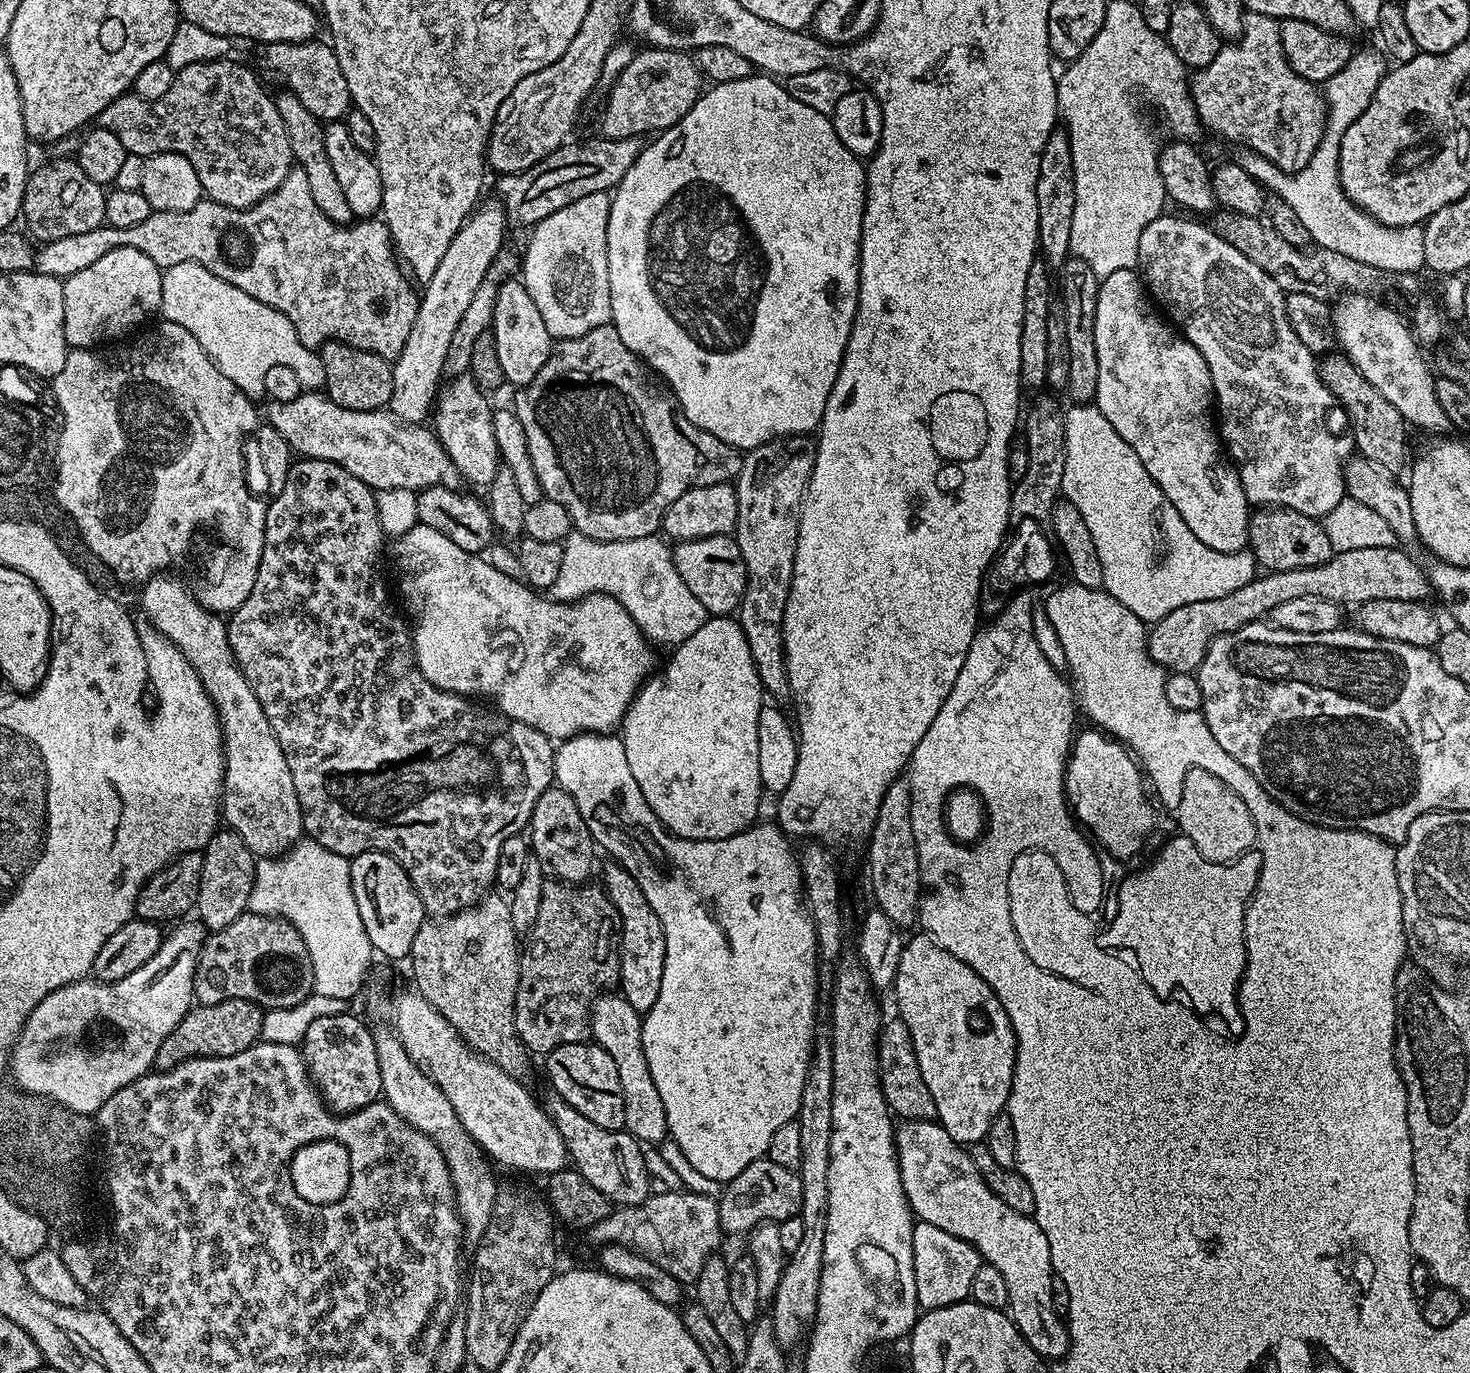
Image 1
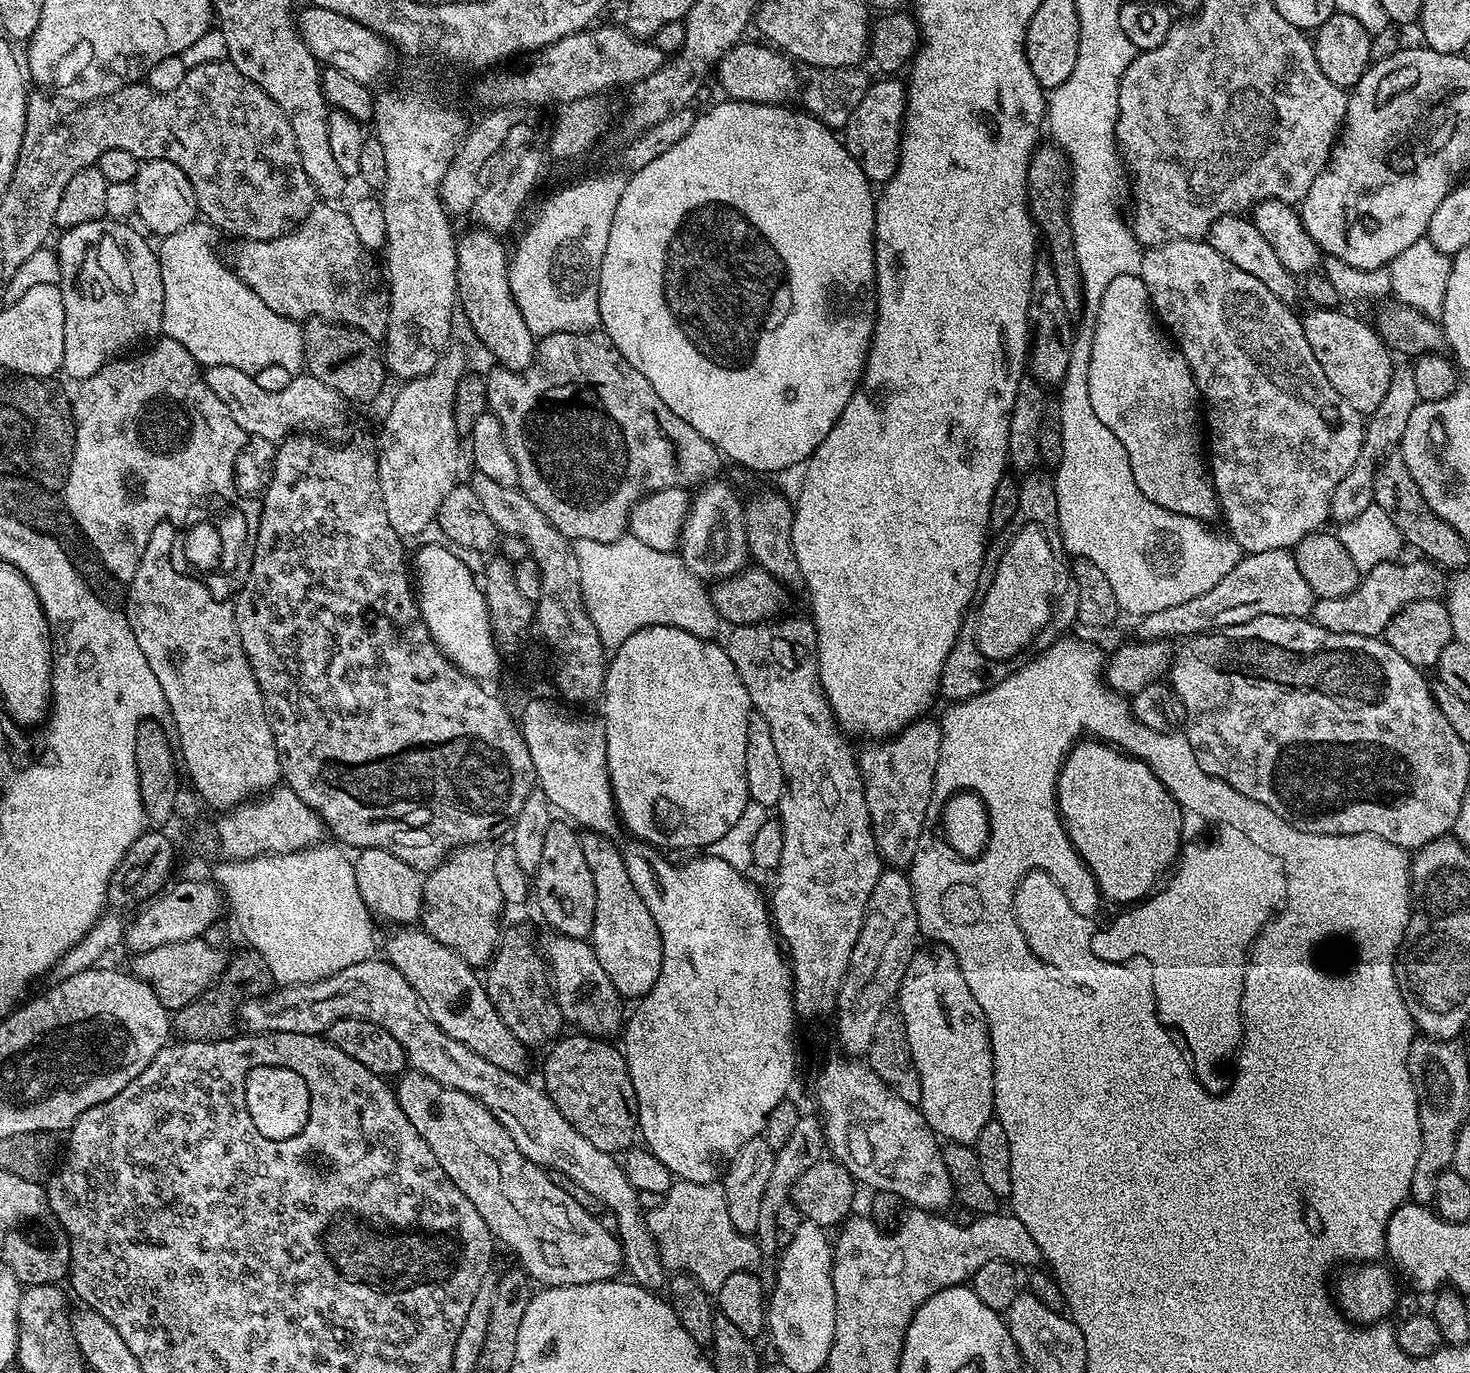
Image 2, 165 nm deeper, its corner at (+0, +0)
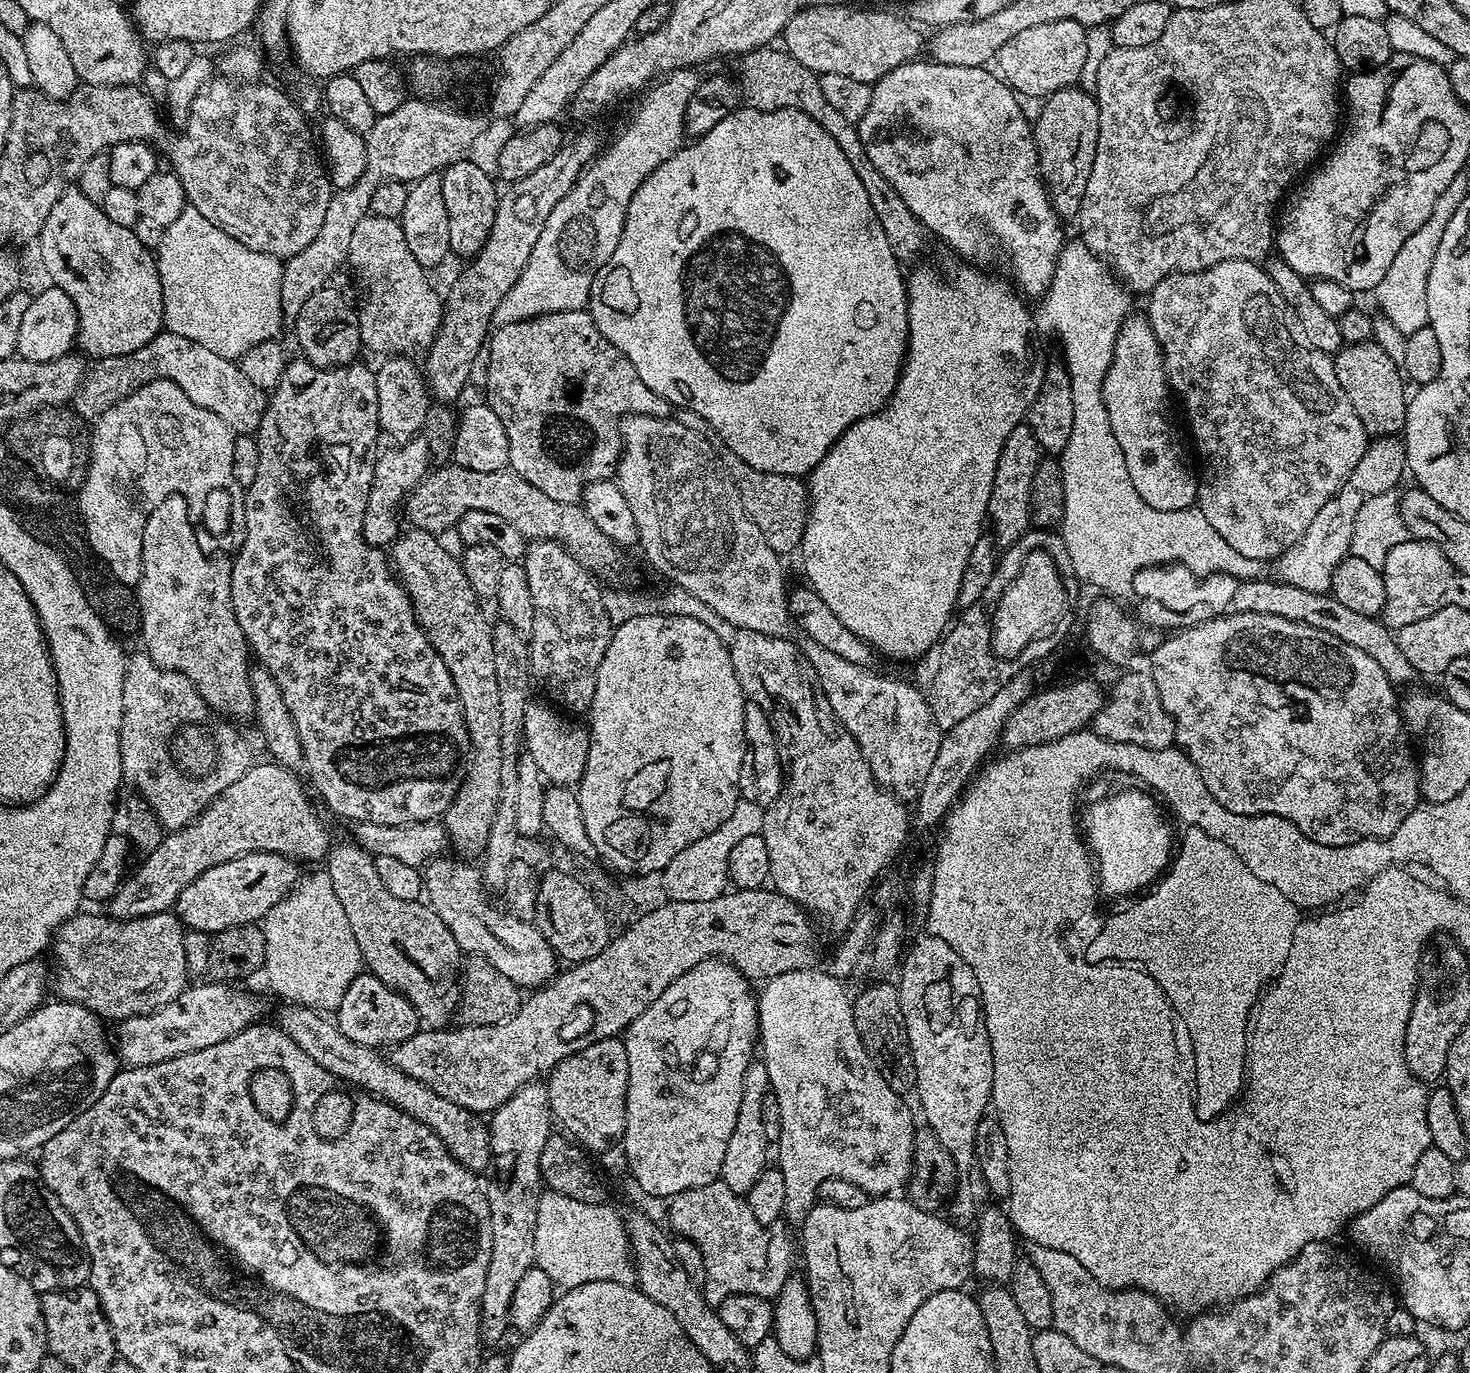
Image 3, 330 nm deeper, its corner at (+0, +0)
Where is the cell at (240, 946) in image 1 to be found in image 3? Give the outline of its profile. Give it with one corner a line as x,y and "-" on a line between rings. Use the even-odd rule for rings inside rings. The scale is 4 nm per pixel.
175,911
159,912
133,920
114,920
107,914
84,915
71,916
54,937
56,964
60,967
54,972
54,992
59,999
86,1006
107,1021
123,1022
132,1016
145,1016
174,1002
174,998
178,998
189,987
186,928

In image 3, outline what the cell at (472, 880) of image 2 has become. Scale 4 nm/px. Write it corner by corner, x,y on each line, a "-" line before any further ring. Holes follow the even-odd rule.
407,529
393,541
390,562
397,579
407,591
424,633
428,635
434,650
438,650
442,662
446,662
446,670
450,670
450,678
460,699
460,709
468,731
470,759
460,788
452,799
452,805
444,813
442,823
451,847
456,847
461,857
479,857
488,842
490,826
496,817
502,763
502,749
499,746
502,715
497,671
494,668
494,624
484,617
480,609
482,600
472,588
461,561
444,551
435,533

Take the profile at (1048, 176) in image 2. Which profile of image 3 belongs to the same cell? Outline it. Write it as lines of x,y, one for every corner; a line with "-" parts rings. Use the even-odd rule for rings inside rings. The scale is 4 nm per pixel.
1080,86
1060,88
1043,101
1044,109
1040,117
1034,120
1032,136
1036,139
1036,157
1040,163
1040,179
1048,192
1054,210
1060,215
1061,221
1079,217
1082,206
1082,194
1086,194
1086,182
1090,182
1090,170
1094,170
1094,154
1098,146
1098,106
1095,95
1086,93

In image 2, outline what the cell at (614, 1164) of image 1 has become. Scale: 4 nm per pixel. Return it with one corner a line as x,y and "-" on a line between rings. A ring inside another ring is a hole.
400,926
393,932
396,933
385,944
383,941
382,952
383,948
385,952
383,955
389,964
394,965
400,971
402,978
406,978
406,982
416,991
421,1004
428,1011
428,1017
443,1032
450,1034
450,1038
462,1042
462,1046
470,1046
470,1050
474,1050
474,1054
482,1054
482,1058
486,1058
486,1062
494,1062
494,1066
498,1066
515,1076
527,1077
529,1075
529,1045
523,1044
510,1030
510,1026
506,1026
506,1022
502,1022
494,1002
490,1002
488,990
484,987
477,969
469,966
454,950
442,946
442,942
438,942
429,932
425,932
423,927

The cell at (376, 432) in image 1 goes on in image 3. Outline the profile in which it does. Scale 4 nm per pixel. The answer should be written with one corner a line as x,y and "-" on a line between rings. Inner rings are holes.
167,330
160,331
154,339
146,342
146,346
125,356
101,360
95,367
93,372
89,371
85,375
84,381
76,391
76,395
80,397
81,412
89,415
100,412
102,408
107,408
108,404
116,400
118,396
126,399
130,394
134,394
134,390
138,390
144,384
149,384
152,380
174,382
178,386
178,390
182,390
182,394
186,394
186,398
190,398
190,402
198,402
206,410
218,414
218,418
222,418
222,422
226,422
226,426
230,426
237,434
255,434
260,429
264,409
268,407
269,397
266,395
265,389
254,386
254,382
250,382
250,378
246,378
246,374
242,374
237,361
219,357
206,346
200,346
198,342
192,342
188,337
182,337

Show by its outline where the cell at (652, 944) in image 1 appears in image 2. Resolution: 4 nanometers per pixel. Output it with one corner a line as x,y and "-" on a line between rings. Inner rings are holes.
585,831
580,838
582,846
582,854
586,858
586,866
590,866
590,874
594,877
594,898
596,905
594,906
594,922
592,923
592,935
590,943
594,954
598,958
598,962
602,966
602,970
606,970
606,978
610,978
610,982
614,982
614,990
618,990
621,997
636,996
635,998
643,998
648,995
648,991
654,986
654,982
658,982
658,974
662,970
662,938
658,934
658,926
654,926
654,918
650,918
650,910
646,910
646,902
642,902
642,898
638,894
638,890
634,890
634,882
630,882
630,874
626,874
626,862
624,861
624,853
621,845
611,836
603,836
601,832

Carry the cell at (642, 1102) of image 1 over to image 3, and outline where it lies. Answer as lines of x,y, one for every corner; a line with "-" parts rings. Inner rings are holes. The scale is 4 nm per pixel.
448,859
433,860
423,869
424,892
427,903
431,904
438,914
438,918
442,918
442,922
446,922
450,934
454,934
454,942
458,942
461,953
486,958
486,962
490,962
490,966
494,966
494,970
506,974
506,978
510,978
510,982
514,982
521,990
537,990
544,987
558,972
558,967
556,968
558,957
556,951
550,946
550,942
546,942
546,938
533,921
518,918
512,912
501,907
499,903
497,903
498,905
488,904
490,892
484,886
479,867
471,868
468,865
471,863
461,862
459,859
456,859
457,861

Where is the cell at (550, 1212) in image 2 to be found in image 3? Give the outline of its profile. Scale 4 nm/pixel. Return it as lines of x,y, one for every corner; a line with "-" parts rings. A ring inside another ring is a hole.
295,1002
284,1007
288,1008
281,1010
278,1026
286,1035
294,1038
294,1042
298,1042
298,1046
302,1046
302,1050
306,1050
306,1054
310,1054
310,1058
314,1058
314,1062
318,1062
318,1066
322,1066
333,1078
337,1081
345,1080
346,1083
361,1088
361,1093
384,1100
398,1110
410,1114
410,1118
425,1124
430,1131
438,1134
448,1153
458,1163
465,1164
471,1172
480,1174
484,1167
489,1167
493,1154
492,1147
488,1144
488,1128
480,1125
476,1121
479,1119
473,1113
442,1098
422,1082
402,1074
402,1070
398,1070
398,1066
394,1066
391,1059
377,1049
361,1046
359,1042
346,1038
340,1027
329,1017
327,1020
324,1017
327,1015
321,1014
317,1009
306,1008

